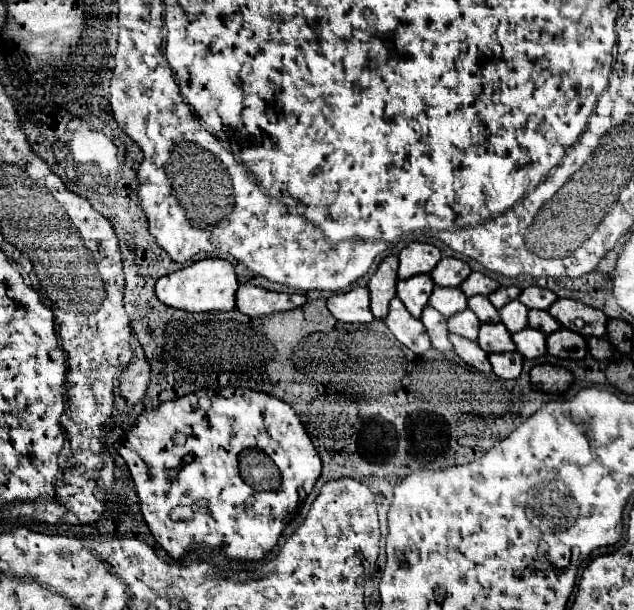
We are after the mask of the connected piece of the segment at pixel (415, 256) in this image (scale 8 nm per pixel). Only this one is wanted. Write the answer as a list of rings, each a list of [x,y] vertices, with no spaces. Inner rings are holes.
[[[412,242],[400,252],[400,268],[398,268],[398,278],[406,280],[416,274],[430,274],[434,266],[440,262],[442,252],[432,246],[432,244],[422,244],[422,242]]]

